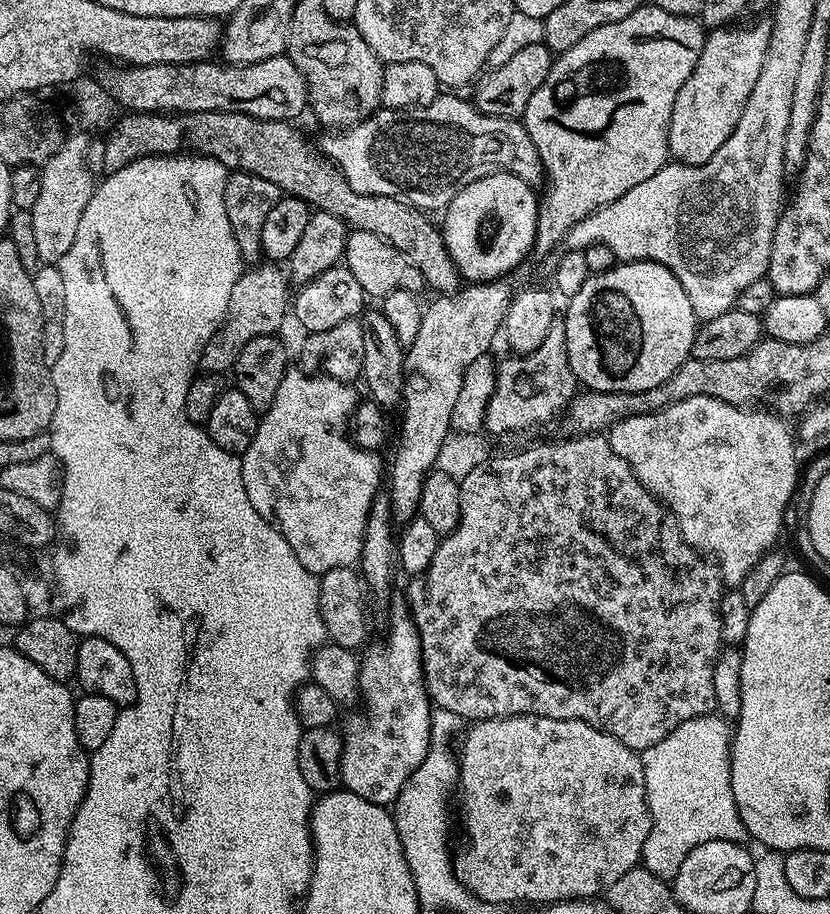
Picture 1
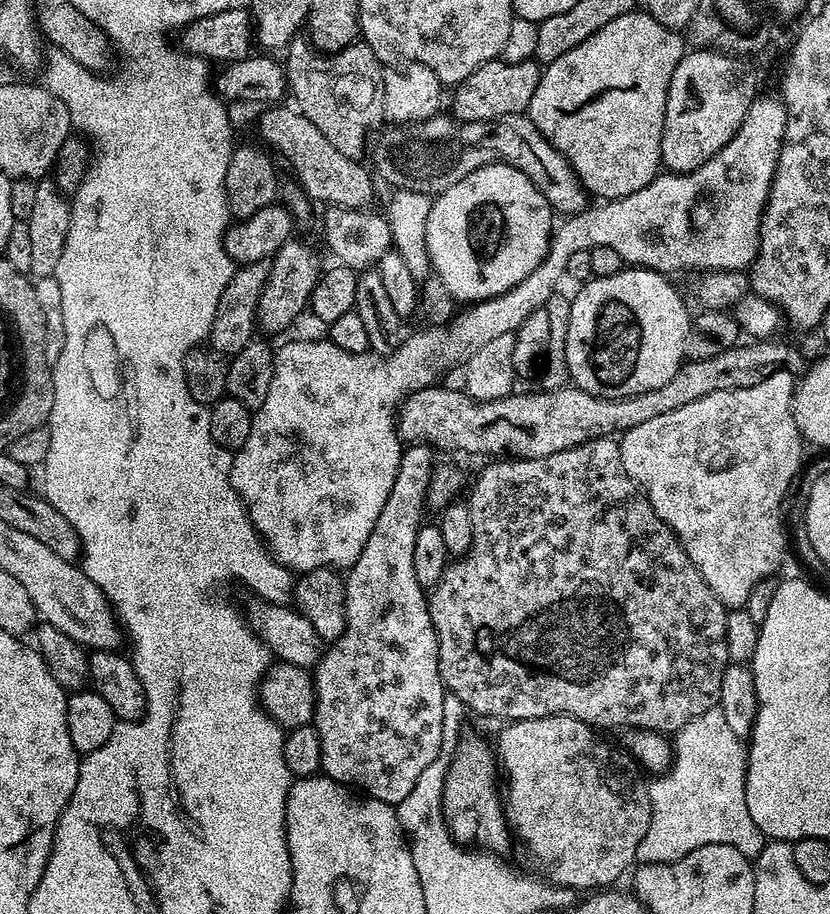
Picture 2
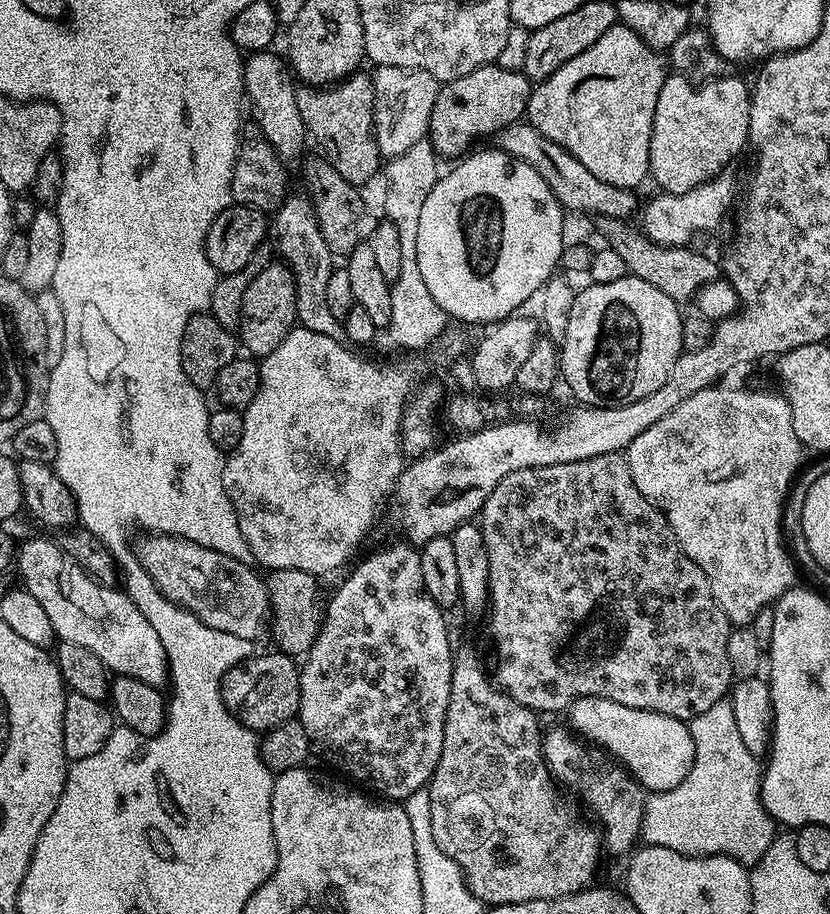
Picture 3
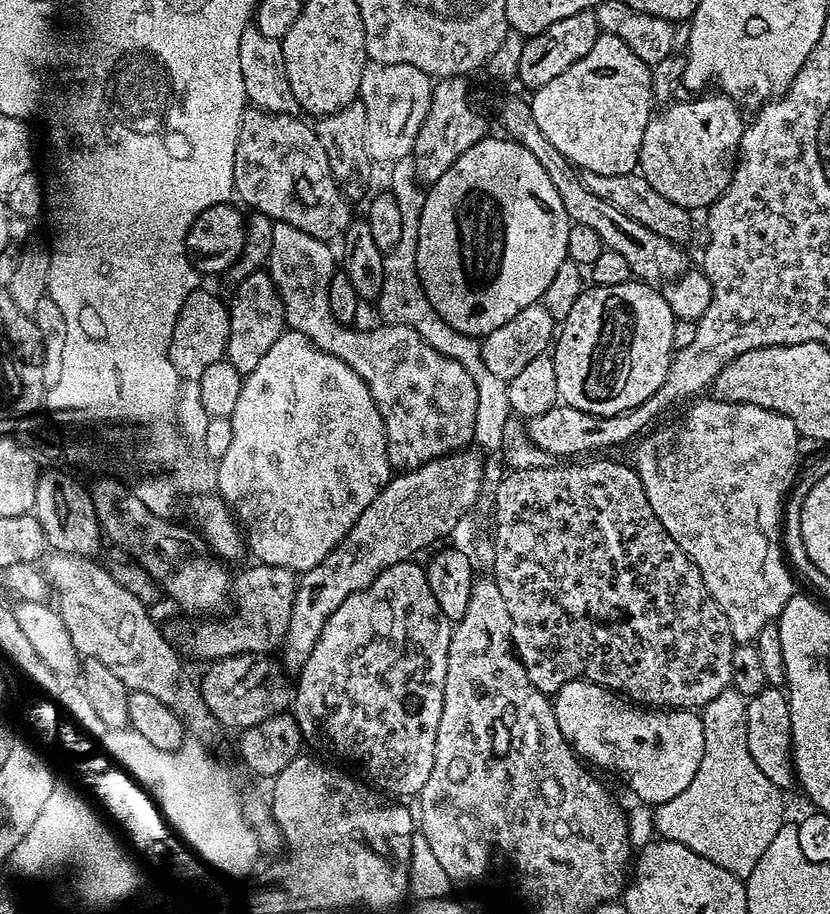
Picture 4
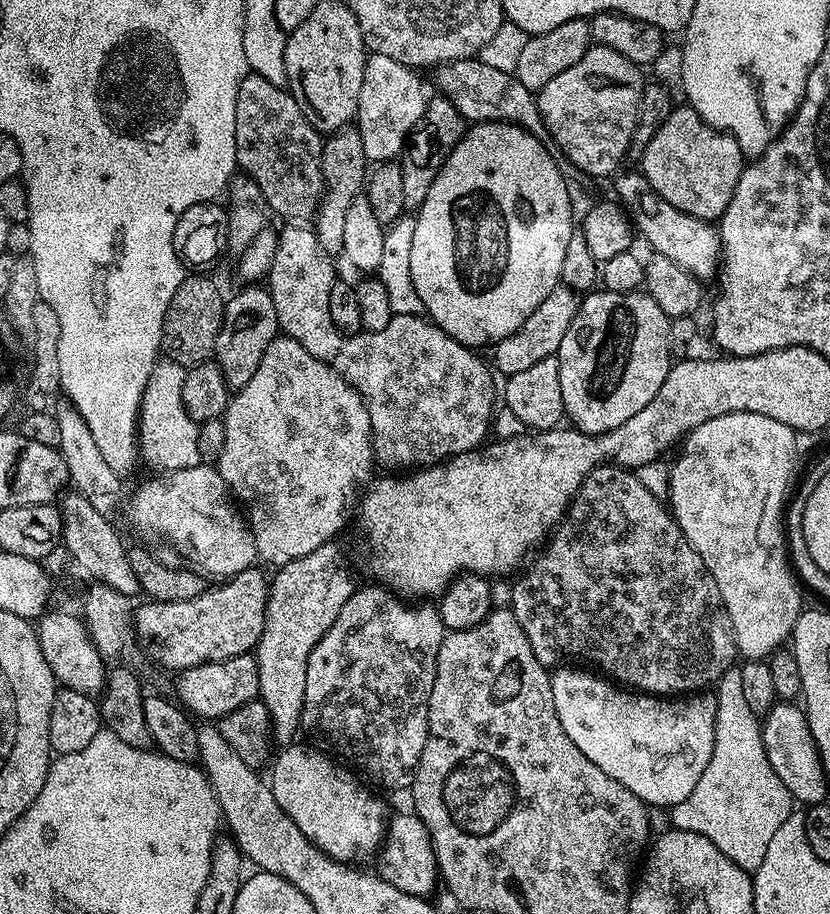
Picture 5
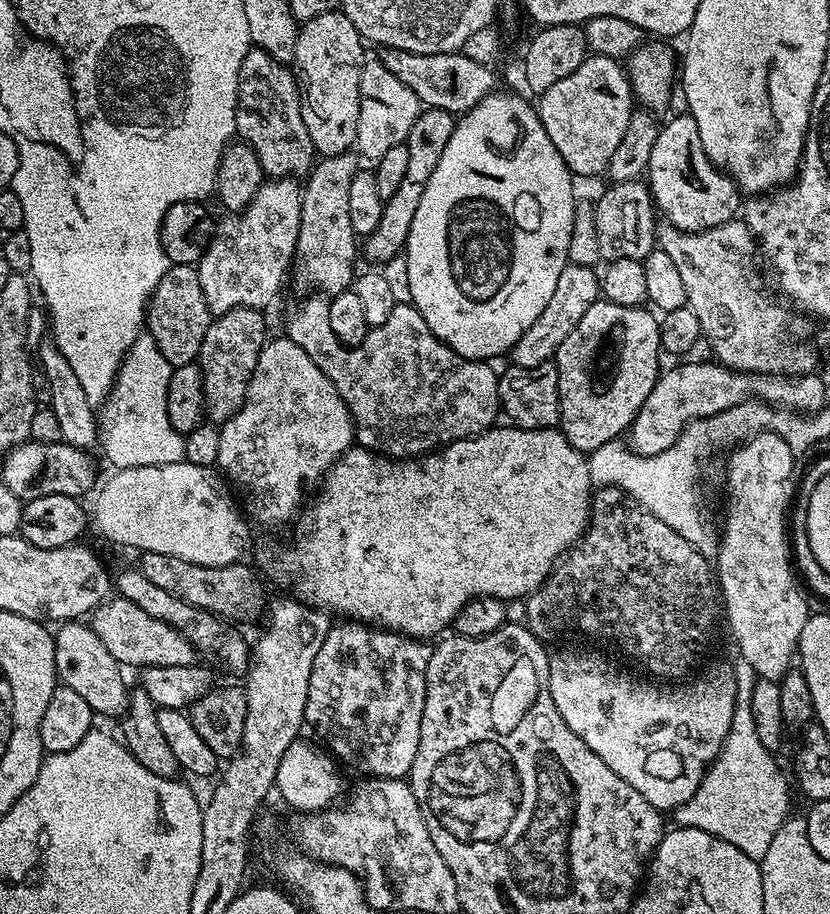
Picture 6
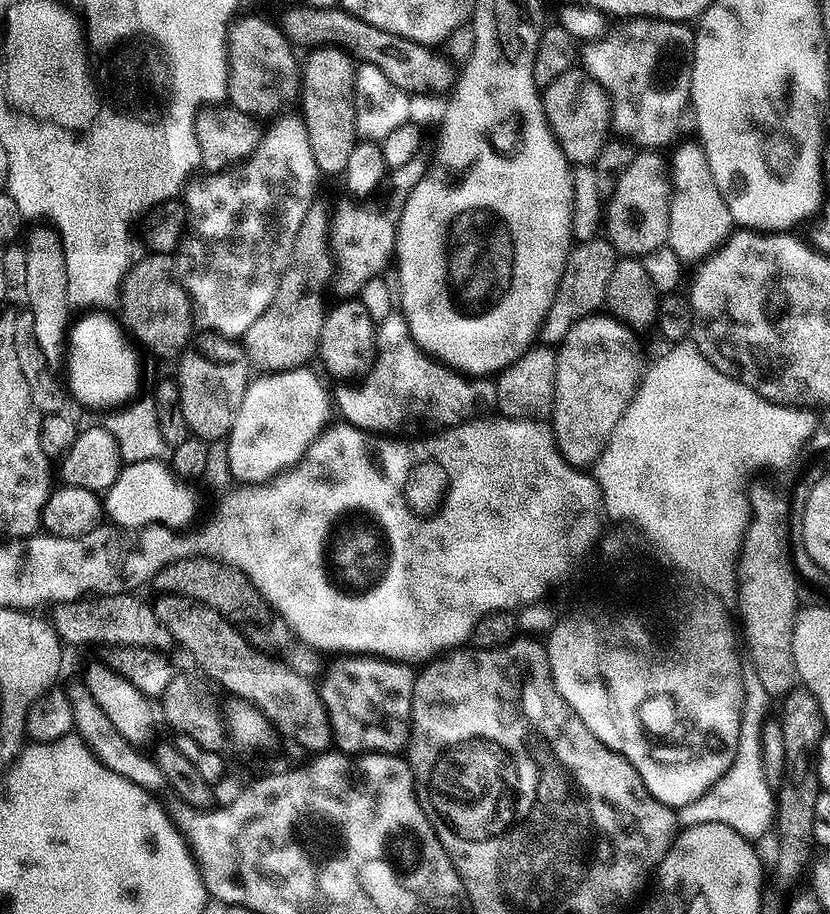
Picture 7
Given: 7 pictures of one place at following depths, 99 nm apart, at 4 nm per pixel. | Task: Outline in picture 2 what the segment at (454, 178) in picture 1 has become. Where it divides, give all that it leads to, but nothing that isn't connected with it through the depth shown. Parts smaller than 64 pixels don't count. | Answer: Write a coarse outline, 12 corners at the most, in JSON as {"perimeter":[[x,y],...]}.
{"perimeter":[[448,114],[385,127],[370,148],[393,189],[435,198],[509,164],[553,213],[589,207],[566,157],[527,114]]}

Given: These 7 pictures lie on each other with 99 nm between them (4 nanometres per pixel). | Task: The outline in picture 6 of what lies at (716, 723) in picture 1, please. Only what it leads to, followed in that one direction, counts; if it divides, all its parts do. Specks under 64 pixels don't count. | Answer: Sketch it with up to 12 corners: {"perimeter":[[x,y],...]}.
{"perimeter":[[750,662],[730,668],[730,730],[674,810],[759,861],[790,815],[790,780],[754,730]]}

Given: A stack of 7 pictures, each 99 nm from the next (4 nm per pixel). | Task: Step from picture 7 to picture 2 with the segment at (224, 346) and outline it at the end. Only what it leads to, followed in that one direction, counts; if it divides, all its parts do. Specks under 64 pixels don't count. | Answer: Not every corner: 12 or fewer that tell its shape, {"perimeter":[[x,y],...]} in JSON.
{"perimeter":[[299,238],[271,261],[258,298],[261,333],[284,332],[306,312],[322,275]]}

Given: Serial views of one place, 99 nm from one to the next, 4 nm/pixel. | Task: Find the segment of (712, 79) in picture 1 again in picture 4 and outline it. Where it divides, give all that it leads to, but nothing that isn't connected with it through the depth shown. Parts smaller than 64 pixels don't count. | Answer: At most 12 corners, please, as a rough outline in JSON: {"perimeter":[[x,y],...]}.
{"perimeter":[[723,94],[661,107],[639,175],[662,198],[711,208],[746,127]]}

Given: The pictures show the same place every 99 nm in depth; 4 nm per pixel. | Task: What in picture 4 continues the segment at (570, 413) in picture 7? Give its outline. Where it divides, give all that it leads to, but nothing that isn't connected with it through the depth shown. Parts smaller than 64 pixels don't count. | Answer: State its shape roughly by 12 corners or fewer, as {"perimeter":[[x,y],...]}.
{"perimeter":[[585,287],[550,352],[560,400],[622,414],[666,382],[676,315]]}

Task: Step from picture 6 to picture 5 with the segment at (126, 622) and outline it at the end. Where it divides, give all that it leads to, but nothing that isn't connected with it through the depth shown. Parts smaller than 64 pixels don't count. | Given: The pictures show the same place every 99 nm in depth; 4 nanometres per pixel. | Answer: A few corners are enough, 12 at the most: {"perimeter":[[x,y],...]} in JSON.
{"perimeter":[[250,567],[182,602],[145,601],[134,630],[179,674],[251,653],[267,575]]}

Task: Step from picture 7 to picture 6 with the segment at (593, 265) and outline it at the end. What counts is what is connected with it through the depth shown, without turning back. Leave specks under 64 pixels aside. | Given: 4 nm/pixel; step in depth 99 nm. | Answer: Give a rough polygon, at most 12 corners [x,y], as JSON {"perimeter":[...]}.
{"perimeter":[[568,263],[546,310],[510,353],[542,366],[600,295],[597,269]]}

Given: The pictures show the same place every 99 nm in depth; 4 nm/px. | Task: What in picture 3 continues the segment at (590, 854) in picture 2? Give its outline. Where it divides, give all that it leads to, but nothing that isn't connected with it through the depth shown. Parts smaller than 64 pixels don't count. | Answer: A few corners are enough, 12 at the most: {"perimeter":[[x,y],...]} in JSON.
{"perimeter":[[565,728],[543,733],[548,771],[596,815],[616,856],[641,839],[645,789]]}

